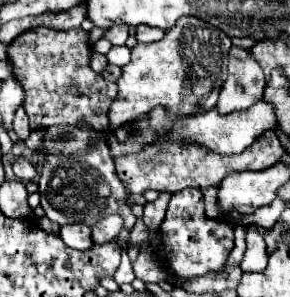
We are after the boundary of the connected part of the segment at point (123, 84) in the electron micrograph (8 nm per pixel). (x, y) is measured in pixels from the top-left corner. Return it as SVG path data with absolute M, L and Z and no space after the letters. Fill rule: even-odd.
M181 17L177 25L165 31L165 37L155 43L137 43L131 49L131 63L123 67L123 77L117 81L119 95L109 109L109 129L115 131L123 125L135 125L135 131L127 141L109 139L111 155L127 155L141 151L147 143L155 143L155 133L149 129L147 115L155 105L167 107L171 119L179 115L191 115L195 111L211 109L217 103L219 89L225 81L227 63L231 51L231 37L209 27L197 17ZM205 43L207 49L205 49Z

